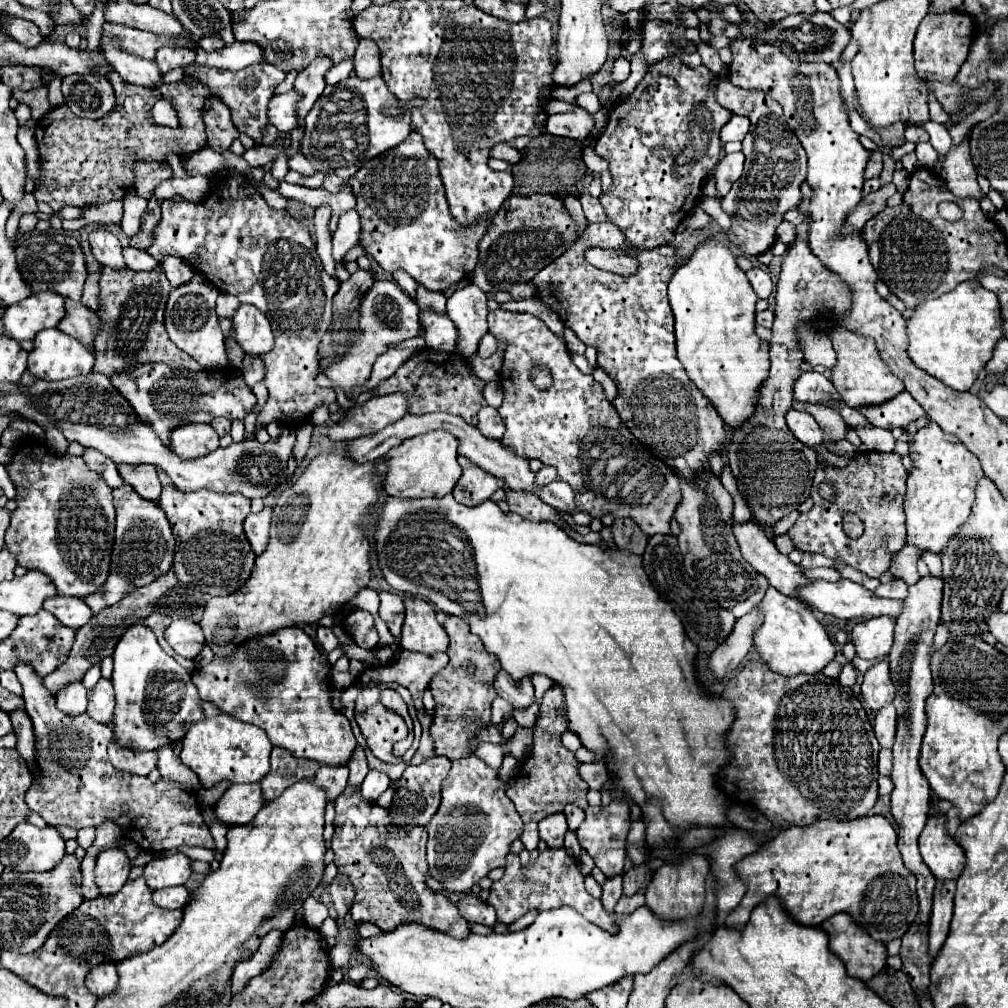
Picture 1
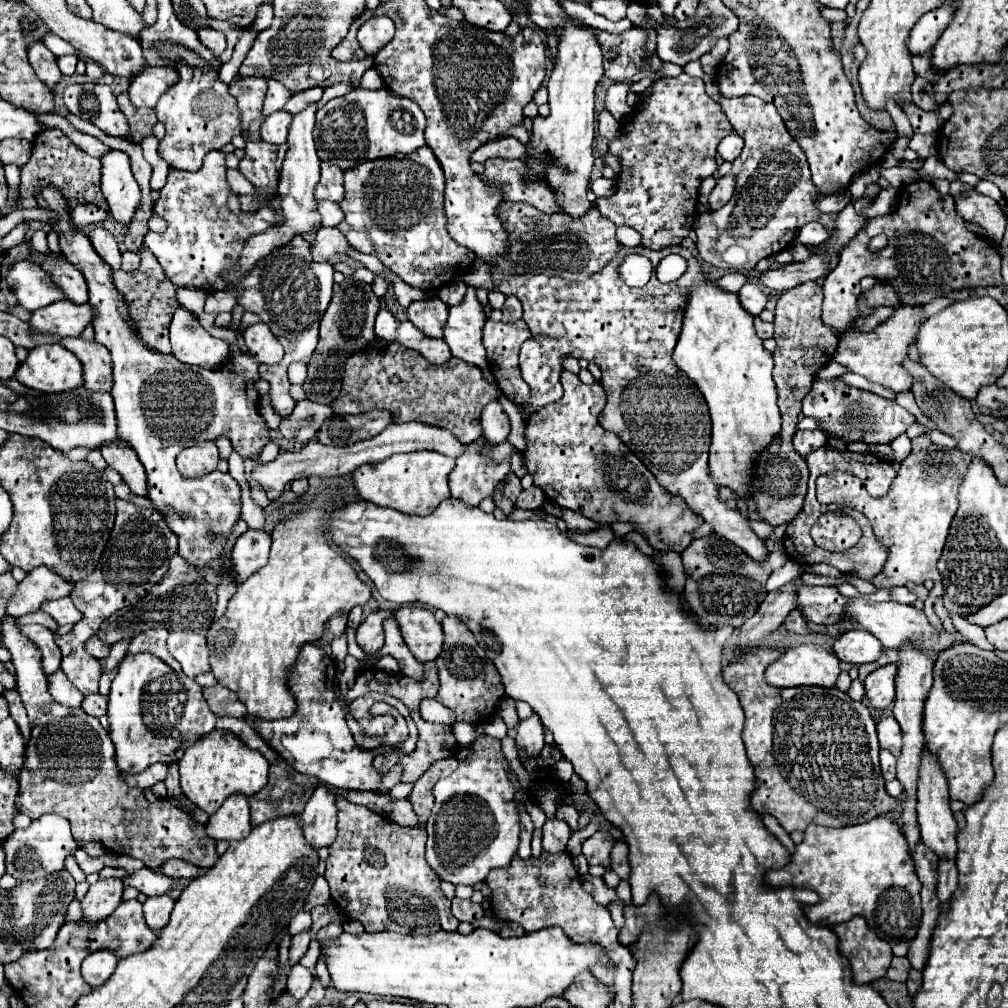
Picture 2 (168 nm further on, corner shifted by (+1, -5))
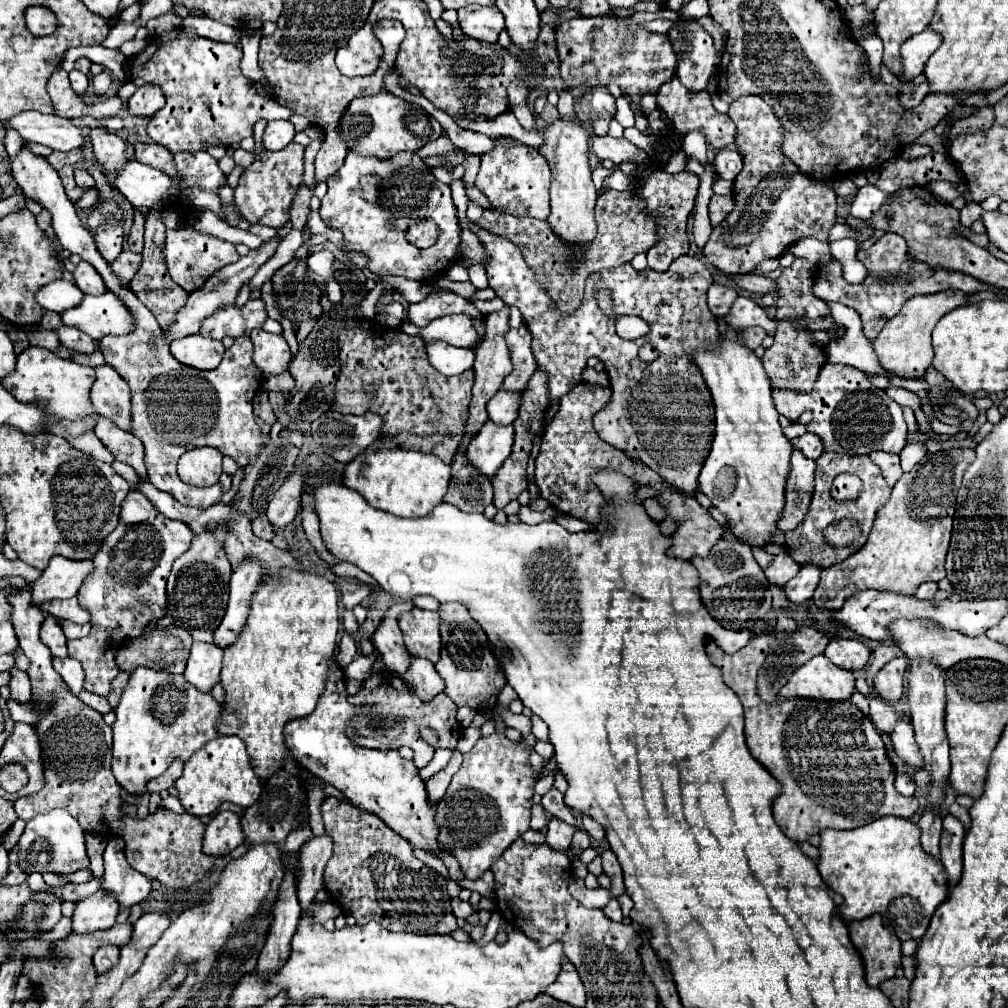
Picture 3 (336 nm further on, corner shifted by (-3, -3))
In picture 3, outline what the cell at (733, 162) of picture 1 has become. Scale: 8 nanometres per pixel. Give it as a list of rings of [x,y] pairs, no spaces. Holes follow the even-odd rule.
[[[712,196],[710,200],[710,222],[712,226],[718,226],[734,208],[732,196]]]

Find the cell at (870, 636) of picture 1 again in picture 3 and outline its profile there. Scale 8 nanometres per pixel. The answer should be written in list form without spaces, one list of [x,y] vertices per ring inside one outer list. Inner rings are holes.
[[[832,638],[830,644],[824,650],[824,656],[830,658],[832,664],[840,666],[842,670],[862,670],[868,664],[870,648],[862,640],[844,640],[844,638]]]

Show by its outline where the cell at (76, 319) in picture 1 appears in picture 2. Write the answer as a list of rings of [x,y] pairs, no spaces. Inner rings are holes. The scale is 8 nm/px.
[[[82,336],[62,338],[60,344],[76,354],[76,358],[84,366],[84,386],[88,390],[104,390],[112,388],[112,360],[108,350],[98,342],[88,342]]]

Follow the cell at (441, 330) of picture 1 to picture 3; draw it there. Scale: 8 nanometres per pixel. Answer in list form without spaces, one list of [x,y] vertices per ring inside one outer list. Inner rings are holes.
[[[438,290],[438,292],[432,292],[426,300],[418,304],[410,304],[408,308],[408,318],[416,326],[426,326],[436,318],[450,316],[450,314],[468,314],[476,322],[478,340],[475,345],[477,346],[480,342],[480,334],[484,334],[484,316],[466,298],[446,290]]]

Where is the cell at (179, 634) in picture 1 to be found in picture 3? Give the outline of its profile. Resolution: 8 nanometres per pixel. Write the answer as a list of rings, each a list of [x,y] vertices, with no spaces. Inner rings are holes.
[[[194,642],[190,658],[186,662],[184,678],[200,692],[210,692],[220,682],[220,670],[222,670],[222,650],[214,644]]]

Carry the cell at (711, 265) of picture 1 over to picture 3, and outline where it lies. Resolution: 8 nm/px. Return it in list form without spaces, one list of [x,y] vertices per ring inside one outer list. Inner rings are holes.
[[[728,326],[728,334],[724,334],[718,342],[718,348],[712,352],[698,350],[692,358],[700,366],[702,376],[712,392],[716,406],[716,436],[712,442],[712,450],[700,470],[698,486],[712,500],[712,504],[726,516],[728,530],[744,544],[750,546],[766,546],[772,542],[774,532],[778,530],[776,522],[780,520],[784,508],[784,486],[788,478],[792,444],[782,434],[782,426],[778,422],[778,412],[772,402],[772,382],[762,366],[762,360],[752,352],[744,350],[736,338],[736,330]]]

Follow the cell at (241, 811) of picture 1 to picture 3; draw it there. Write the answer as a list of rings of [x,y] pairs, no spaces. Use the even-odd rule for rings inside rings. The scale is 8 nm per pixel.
[[[234,812],[216,814],[206,826],[202,852],[208,856],[226,856],[236,846],[244,844],[244,832],[240,828],[240,816]]]

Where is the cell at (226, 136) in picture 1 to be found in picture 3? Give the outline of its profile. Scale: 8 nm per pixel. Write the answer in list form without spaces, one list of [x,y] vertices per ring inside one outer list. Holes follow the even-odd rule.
[[[182,28],[170,30],[164,36],[152,40],[140,54],[136,54],[130,60],[130,78],[136,86],[144,84],[156,84],[162,88],[166,106],[158,110],[156,116],[152,116],[148,124],[148,136],[152,142],[166,146],[170,152],[200,152],[206,150],[208,144],[214,146],[230,146],[240,142],[242,138],[252,136],[254,124],[264,118],[264,120],[288,120],[292,112],[284,106],[280,106],[274,98],[260,96],[254,88],[254,80],[246,78],[240,70],[240,60],[242,60],[242,50],[234,44],[222,44],[222,42],[212,42],[208,38],[200,38],[192,32],[186,32]]]

